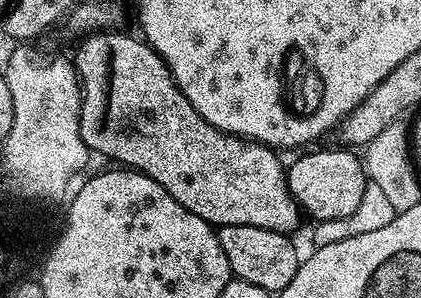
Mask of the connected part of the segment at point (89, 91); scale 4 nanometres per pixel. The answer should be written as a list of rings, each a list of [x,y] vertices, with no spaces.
[[[94,32],[88,36],[82,37],[81,42],[77,46],[77,58],[75,57],[75,69],[77,77],[81,84],[81,111],[79,112],[79,132],[83,144],[91,152],[99,153],[105,157],[105,160],[111,160],[114,157],[124,158],[124,161],[133,163],[133,165],[144,167],[144,174],[151,176],[151,180],[155,180],[163,189],[171,196],[175,196],[175,200],[179,200],[179,204],[183,204],[183,208],[187,208],[187,212],[191,212],[195,216],[199,216],[204,222],[209,223],[214,228],[223,226],[254,226],[255,228],[267,228],[274,230],[280,234],[292,235],[293,229],[300,224],[303,219],[303,211],[298,206],[297,201],[293,199],[293,193],[289,190],[289,179],[287,177],[286,167],[281,166],[281,162],[277,159],[278,151],[268,146],[263,146],[263,160],[221,160],[221,158],[213,158],[215,154],[209,152],[201,152],[203,148],[197,148],[199,144],[181,144],[181,136],[177,136],[177,128],[181,130],[183,124],[179,124],[181,120],[185,120],[185,126],[193,126],[197,122],[199,112],[194,109],[187,100],[187,96],[183,96],[183,92],[175,84],[175,80],[171,76],[171,72],[167,68],[167,64],[162,58],[151,49],[149,43],[140,37],[132,38],[129,34],[109,34],[110,32]]]

